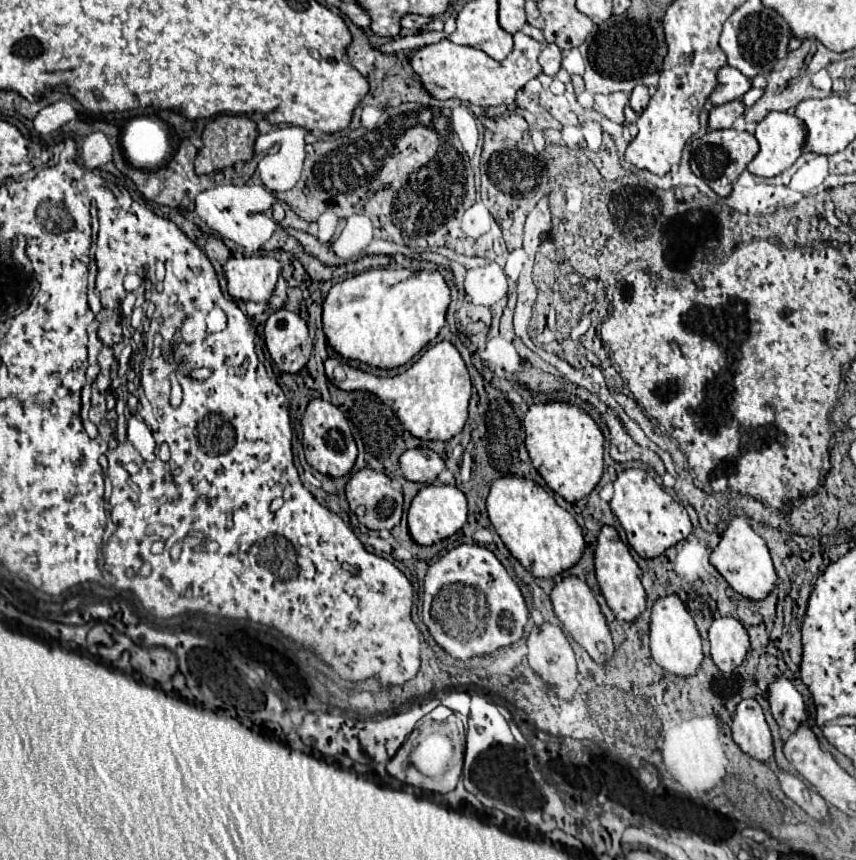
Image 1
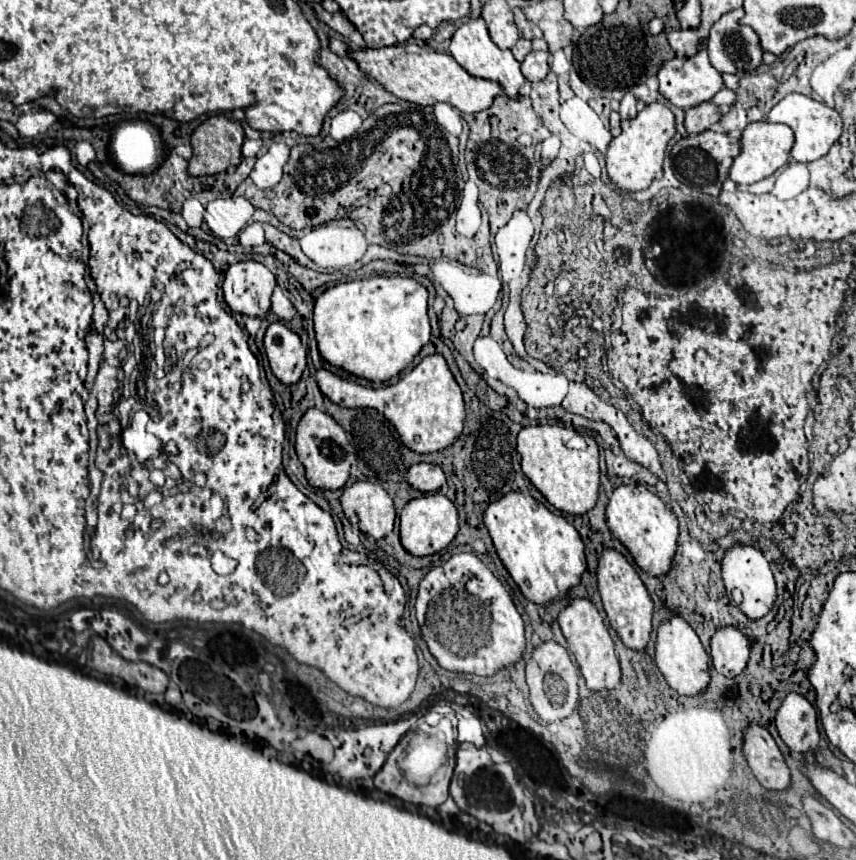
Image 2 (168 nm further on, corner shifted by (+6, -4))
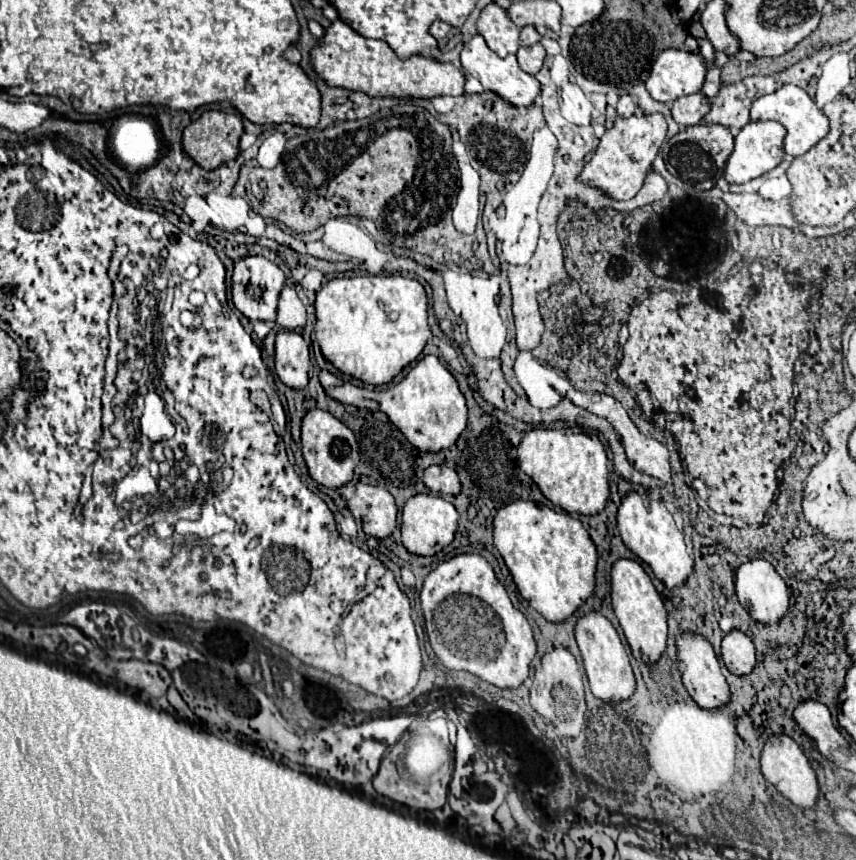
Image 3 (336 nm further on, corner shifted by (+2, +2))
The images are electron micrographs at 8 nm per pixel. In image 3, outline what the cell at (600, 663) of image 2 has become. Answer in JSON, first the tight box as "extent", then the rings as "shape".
{"extent":[575,612,635,704],"shape":[[[589,612],[577,620],[575,626],[575,638],[585,662],[585,672],[589,678],[589,686],[593,696],[601,698],[603,702],[617,704],[631,698],[635,692],[635,676],[629,664],[629,656],[625,652],[625,646],[621,644],[621,638],[613,624],[599,612]]]}

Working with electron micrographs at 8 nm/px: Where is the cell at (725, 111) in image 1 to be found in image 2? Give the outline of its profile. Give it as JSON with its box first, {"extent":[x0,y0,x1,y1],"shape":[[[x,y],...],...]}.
{"extent":[685,102,721,134],"shape":[[[713,102],[699,104],[697,108],[685,110],[685,128],[689,134],[701,134],[721,120],[721,110]]]}

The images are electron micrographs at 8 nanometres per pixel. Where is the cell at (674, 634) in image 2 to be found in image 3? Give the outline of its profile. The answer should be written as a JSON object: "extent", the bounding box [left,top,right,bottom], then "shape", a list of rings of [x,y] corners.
{"extent":[677,632,731,710],"shape":[[[683,632],[679,638],[677,638],[677,646],[679,646],[679,660],[683,662],[681,668],[683,668],[683,684],[687,688],[687,692],[691,694],[691,698],[705,710],[713,710],[713,708],[719,708],[719,706],[725,706],[731,698],[731,692],[729,692],[729,684],[719,668],[719,660],[713,652],[713,646],[699,634],[689,634],[689,632]]]}

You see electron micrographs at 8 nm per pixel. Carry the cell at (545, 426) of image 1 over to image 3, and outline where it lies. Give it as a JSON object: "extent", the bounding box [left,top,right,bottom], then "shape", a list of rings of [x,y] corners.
{"extent":[517,428,609,514],"shape":[[[535,428],[517,448],[521,470],[531,476],[541,494],[569,514],[599,514],[609,498],[607,454],[599,438],[589,438],[581,428]]]}

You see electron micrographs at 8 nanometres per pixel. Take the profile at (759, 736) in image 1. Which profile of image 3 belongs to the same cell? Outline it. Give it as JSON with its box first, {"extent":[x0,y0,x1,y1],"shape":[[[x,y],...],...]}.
{"extent":[761,734,819,808],"shape":[[[779,734],[779,736],[771,736],[765,742],[763,752],[761,752],[761,772],[795,806],[813,808],[817,804],[819,784],[817,784],[815,770],[811,768],[807,756],[803,754],[801,746],[793,738],[785,736],[785,734]]]}

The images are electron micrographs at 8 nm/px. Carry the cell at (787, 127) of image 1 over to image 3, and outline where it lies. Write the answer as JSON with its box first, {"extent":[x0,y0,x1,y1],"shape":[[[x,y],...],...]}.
{"extent":[725,122,785,184],"shape":[[[749,122],[741,132],[735,136],[735,148],[725,164],[725,178],[729,184],[743,184],[753,178],[763,176],[765,172],[773,170],[783,160],[781,142],[785,140],[785,128],[779,122]]]}

